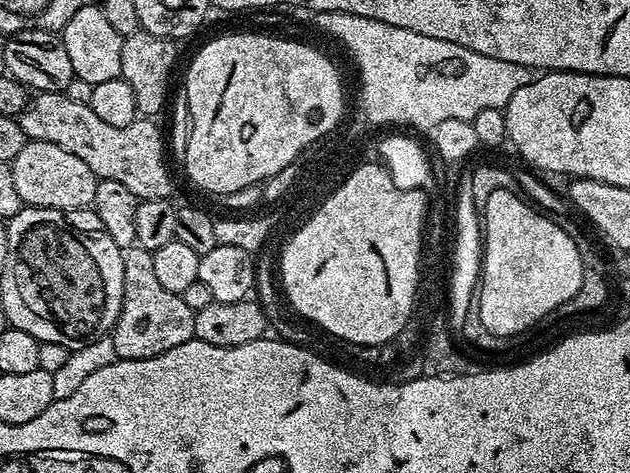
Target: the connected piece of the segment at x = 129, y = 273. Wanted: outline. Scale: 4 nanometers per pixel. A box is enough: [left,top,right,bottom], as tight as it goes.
[113,247,194,360]

